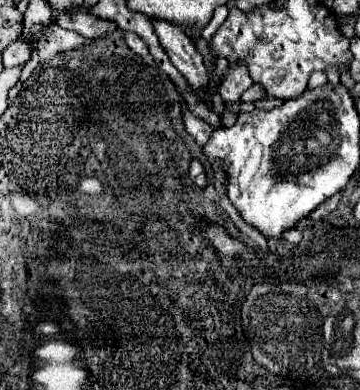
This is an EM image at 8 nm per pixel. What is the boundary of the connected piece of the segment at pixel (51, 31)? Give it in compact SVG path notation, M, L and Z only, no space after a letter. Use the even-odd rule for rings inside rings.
M49 25L35 42L30 60L24 65L19 81L23 84L31 73L39 69L46 60L53 59L58 53L76 49L77 46L90 43L74 31L64 30L57 25Z

